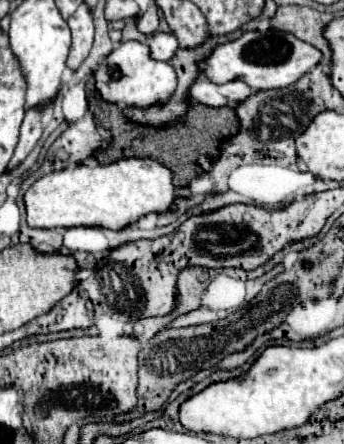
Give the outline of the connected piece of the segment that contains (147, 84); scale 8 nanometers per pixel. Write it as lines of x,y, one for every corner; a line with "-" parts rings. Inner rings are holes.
125,41
119,43
97,67
95,71
95,87
101,97
109,103
125,103
137,107
149,107
153,103
163,103
177,87
175,71
165,61
155,61
149,57
147,43

